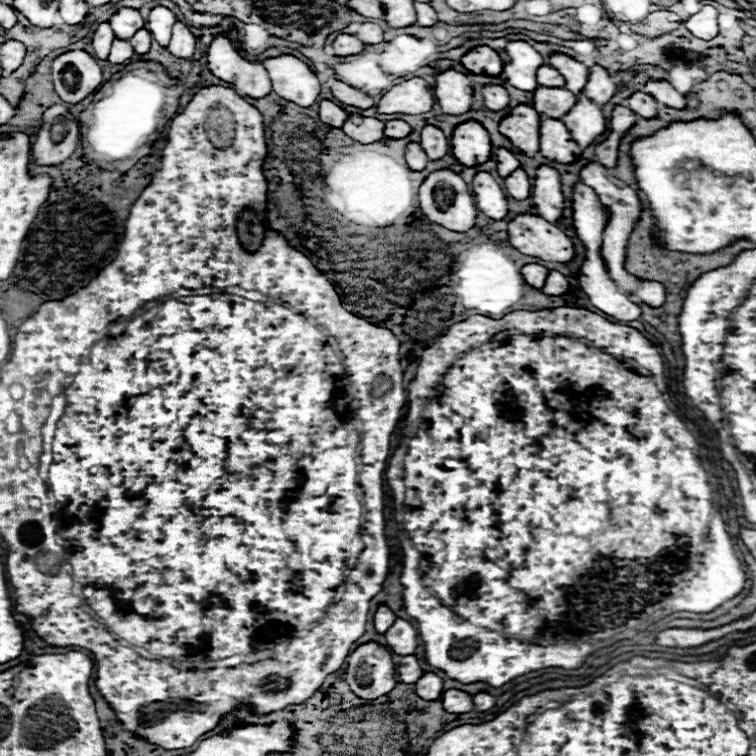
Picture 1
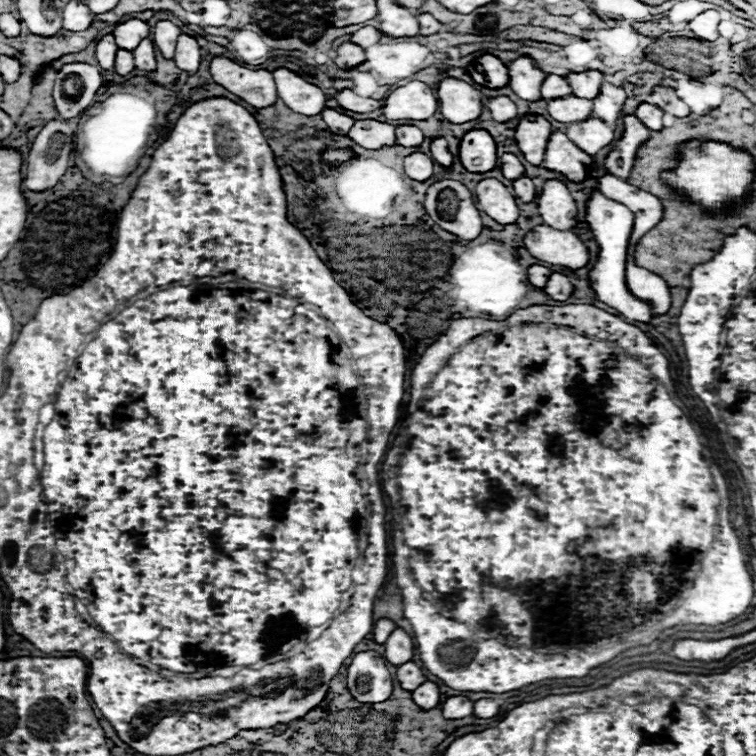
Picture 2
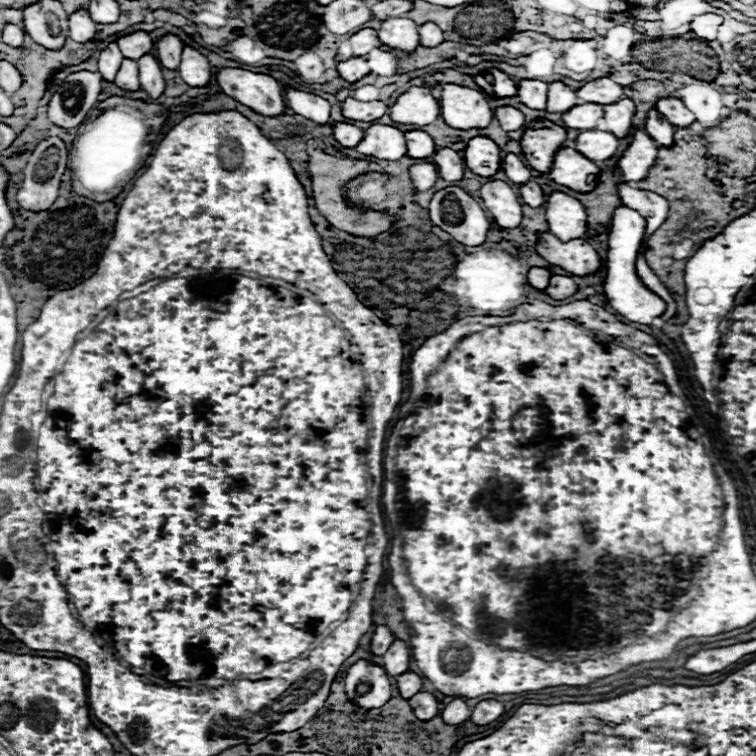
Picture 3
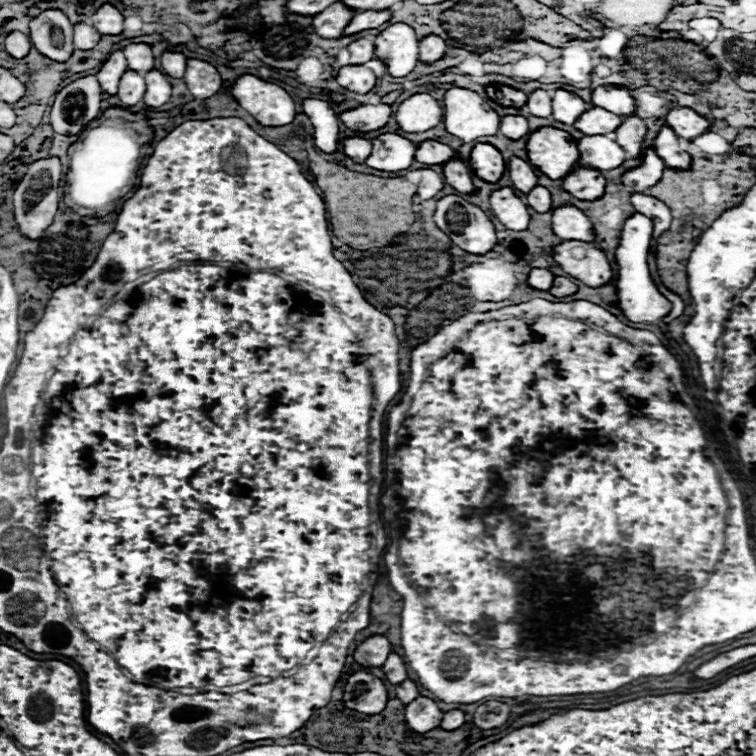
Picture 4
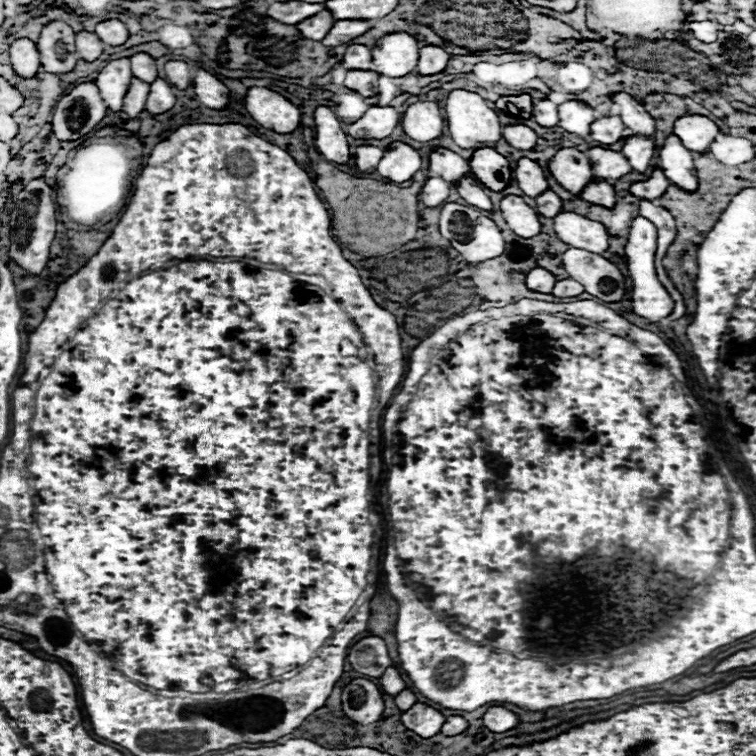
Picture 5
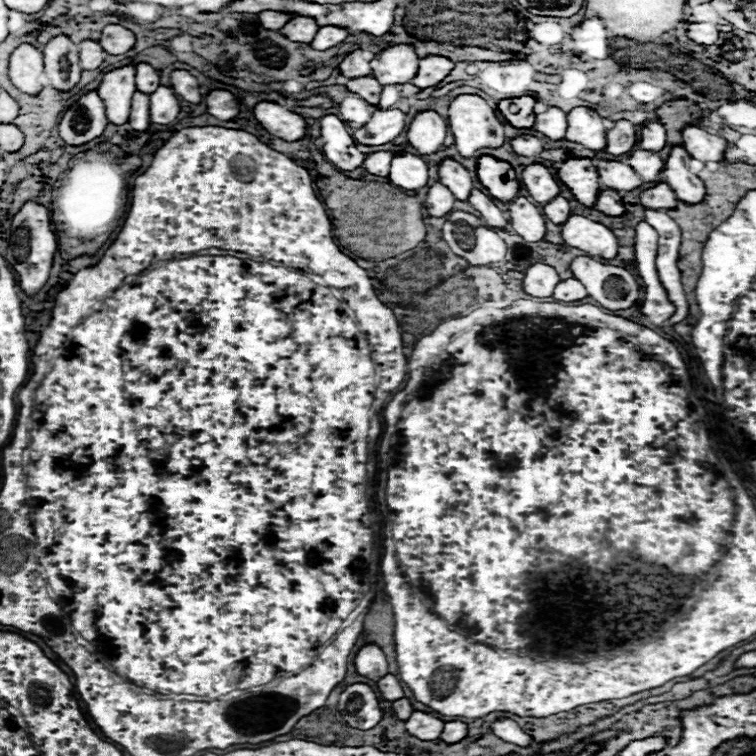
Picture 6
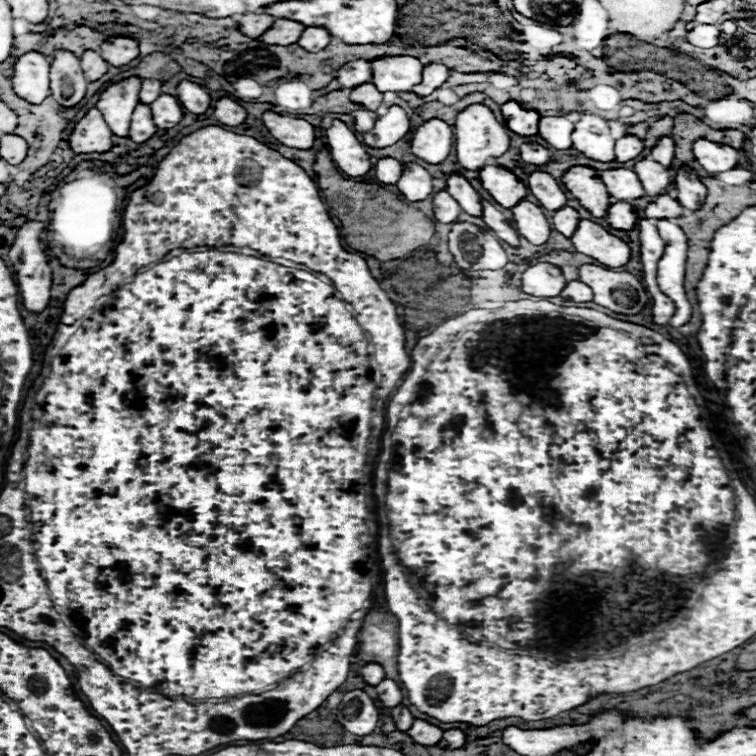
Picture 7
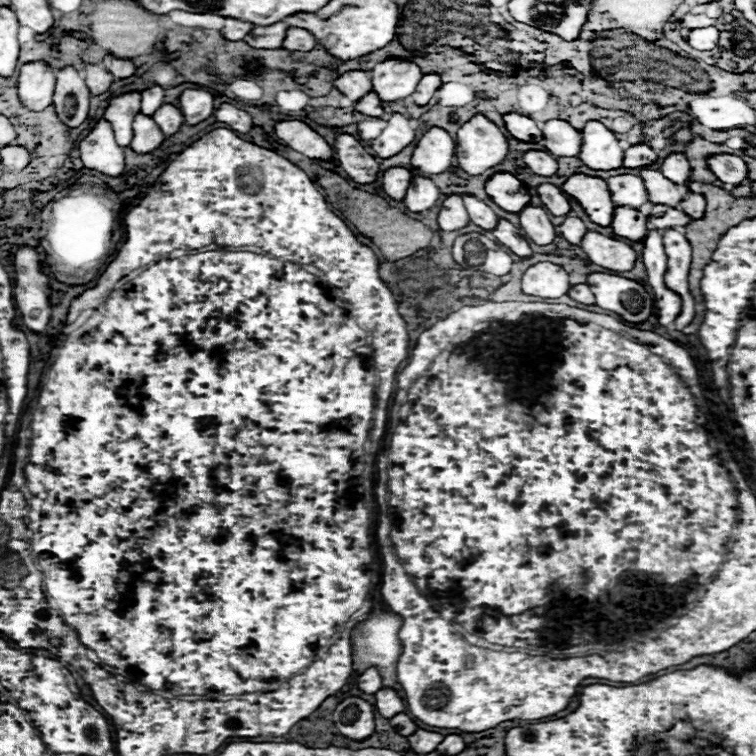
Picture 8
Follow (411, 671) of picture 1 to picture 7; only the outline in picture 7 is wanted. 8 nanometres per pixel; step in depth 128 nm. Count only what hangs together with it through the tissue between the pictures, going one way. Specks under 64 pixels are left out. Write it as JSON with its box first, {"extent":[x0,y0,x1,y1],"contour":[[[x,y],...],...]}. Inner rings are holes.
{"extent":[392,706,414,732],"contour":[[[398,706],[398,708],[394,708],[392,710],[392,720],[394,720],[394,724],[396,724],[396,728],[398,730],[402,730],[402,732],[406,732],[410,726],[412,726],[412,722],[414,722],[414,718],[412,718],[412,714],[410,714],[410,710],[406,708],[406,706]]]}

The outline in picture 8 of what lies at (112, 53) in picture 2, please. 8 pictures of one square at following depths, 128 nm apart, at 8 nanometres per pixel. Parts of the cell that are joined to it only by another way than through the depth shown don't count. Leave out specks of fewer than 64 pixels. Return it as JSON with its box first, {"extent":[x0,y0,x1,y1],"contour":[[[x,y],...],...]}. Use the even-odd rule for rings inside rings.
{"extent":[104,92,140,148],"contour":[[[130,92],[130,94],[110,100],[110,106],[106,108],[104,118],[110,122],[120,148],[130,146],[130,142],[134,138],[132,122],[138,112],[140,112],[140,94],[138,92]]]}

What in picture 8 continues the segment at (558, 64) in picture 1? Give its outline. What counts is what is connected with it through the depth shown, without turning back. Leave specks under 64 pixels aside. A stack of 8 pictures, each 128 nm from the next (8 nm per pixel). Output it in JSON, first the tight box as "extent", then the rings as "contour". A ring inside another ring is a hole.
{"extent":[662,154,690,188],"contour":[[[670,154],[664,162],[662,162],[662,174],[672,180],[678,186],[686,186],[690,188],[690,164],[686,160],[686,156],[682,154]]]}

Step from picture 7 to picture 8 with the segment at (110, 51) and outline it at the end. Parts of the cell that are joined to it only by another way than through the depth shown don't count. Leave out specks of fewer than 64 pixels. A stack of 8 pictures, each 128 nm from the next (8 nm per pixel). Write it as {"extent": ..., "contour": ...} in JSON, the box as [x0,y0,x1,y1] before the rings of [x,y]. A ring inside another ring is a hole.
{"extent":[102,56,136,80],"contour":[[[106,56],[102,60],[102,66],[116,78],[116,80],[124,80],[124,78],[130,78],[134,76],[136,68],[134,64],[130,64],[128,60],[118,60],[118,58],[112,58],[112,56]]]}

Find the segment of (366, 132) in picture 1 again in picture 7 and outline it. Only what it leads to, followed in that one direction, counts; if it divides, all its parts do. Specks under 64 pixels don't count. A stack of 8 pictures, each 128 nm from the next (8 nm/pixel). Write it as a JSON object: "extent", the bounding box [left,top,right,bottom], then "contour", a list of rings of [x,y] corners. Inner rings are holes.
{"extent":[396,164,432,202],"contour":[[[406,164],[396,188],[408,202],[420,202],[432,194],[432,176],[418,164]]]}

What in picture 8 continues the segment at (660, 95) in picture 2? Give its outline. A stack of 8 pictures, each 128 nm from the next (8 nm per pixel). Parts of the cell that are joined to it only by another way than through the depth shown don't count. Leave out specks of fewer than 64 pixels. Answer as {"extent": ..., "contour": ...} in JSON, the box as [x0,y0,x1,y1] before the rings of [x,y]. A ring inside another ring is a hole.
{"extent":[708,154,748,186],"contour":[[[716,154],[716,156],[708,158],[708,166],[716,174],[716,178],[722,180],[724,184],[738,186],[748,180],[748,166],[740,156]]]}

